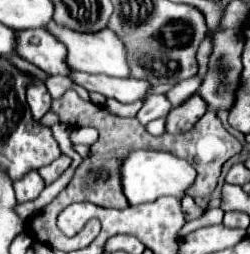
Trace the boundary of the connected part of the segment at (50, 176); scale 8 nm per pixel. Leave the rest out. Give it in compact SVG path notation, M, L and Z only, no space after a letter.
M61 155L59 159L55 159L53 163L49 163L49 165L45 165L45 167L41 167L39 169L39 175L43 177L43 181L45 181L45 185L51 185L67 167L71 165L71 157L67 157L67 155Z

